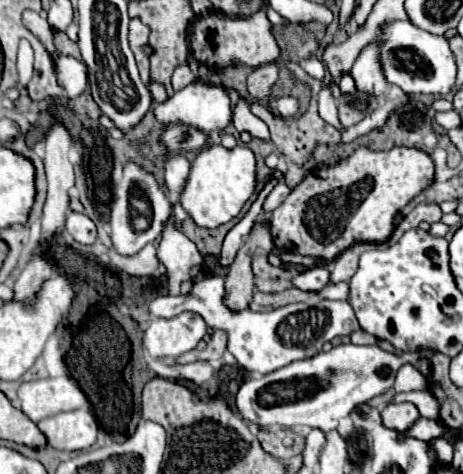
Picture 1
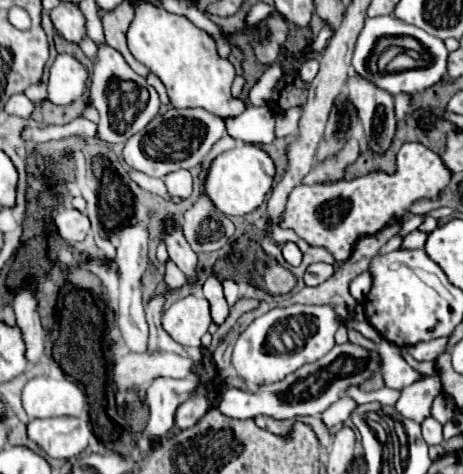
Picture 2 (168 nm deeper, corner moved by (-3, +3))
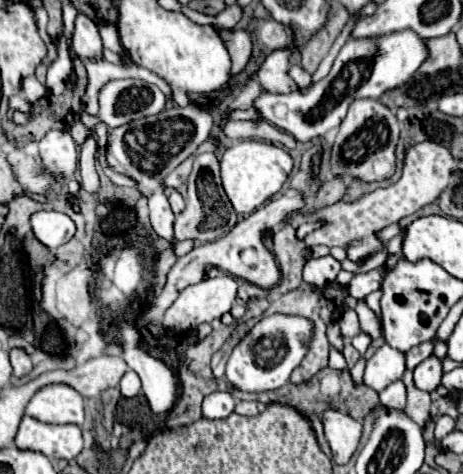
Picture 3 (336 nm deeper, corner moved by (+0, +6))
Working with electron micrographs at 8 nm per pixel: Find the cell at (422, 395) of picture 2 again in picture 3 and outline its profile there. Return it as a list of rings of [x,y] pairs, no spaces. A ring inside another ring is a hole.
[[[431,354],[415,368],[415,386],[423,392],[433,392],[441,384],[441,374],[441,360]]]

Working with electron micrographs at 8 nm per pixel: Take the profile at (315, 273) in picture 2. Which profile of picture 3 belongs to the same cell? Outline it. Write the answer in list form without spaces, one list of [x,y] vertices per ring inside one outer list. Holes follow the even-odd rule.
[[[323,256],[323,258],[309,258],[305,268],[303,268],[303,280],[311,286],[325,288],[329,286],[335,276],[339,274],[341,264],[333,256]]]

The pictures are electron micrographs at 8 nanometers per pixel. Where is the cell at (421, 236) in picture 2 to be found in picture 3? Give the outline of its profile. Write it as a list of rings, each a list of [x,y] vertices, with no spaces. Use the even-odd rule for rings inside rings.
[[[381,266],[381,268],[377,268],[377,270],[371,270],[371,272],[367,272],[367,274],[355,274],[355,276],[351,278],[347,290],[349,290],[349,294],[351,294],[353,298],[359,300],[359,298],[365,298],[367,294],[371,294],[373,290],[381,288],[383,278],[385,278],[385,266]]]

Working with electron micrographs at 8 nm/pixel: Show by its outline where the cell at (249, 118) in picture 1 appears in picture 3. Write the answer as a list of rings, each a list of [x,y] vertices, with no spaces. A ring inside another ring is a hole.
[[[215,26],[217,34],[223,38],[225,48],[229,50],[231,56],[231,70],[233,72],[241,72],[245,68],[245,64],[251,58],[251,40],[249,34],[245,30],[223,30],[219,26]]]

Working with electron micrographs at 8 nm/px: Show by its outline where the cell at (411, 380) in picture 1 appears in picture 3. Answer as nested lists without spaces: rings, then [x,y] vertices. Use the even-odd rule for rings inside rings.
[[[385,344],[367,360],[363,384],[373,388],[375,392],[381,392],[391,382],[401,380],[403,372],[405,372],[405,354],[393,350],[389,344]]]

